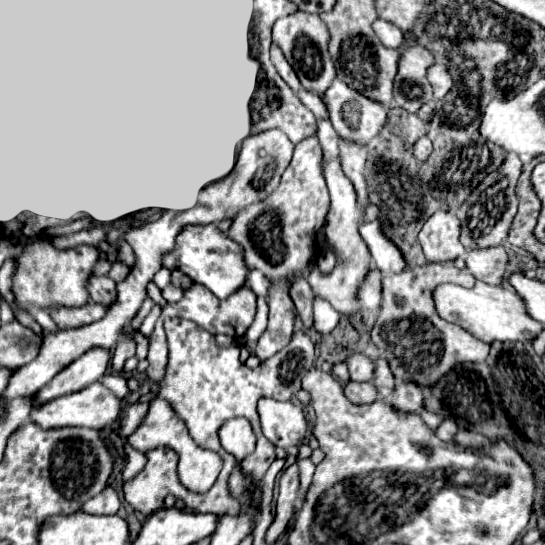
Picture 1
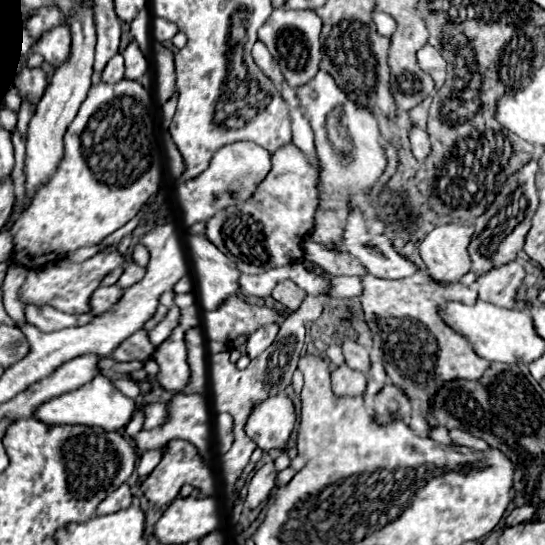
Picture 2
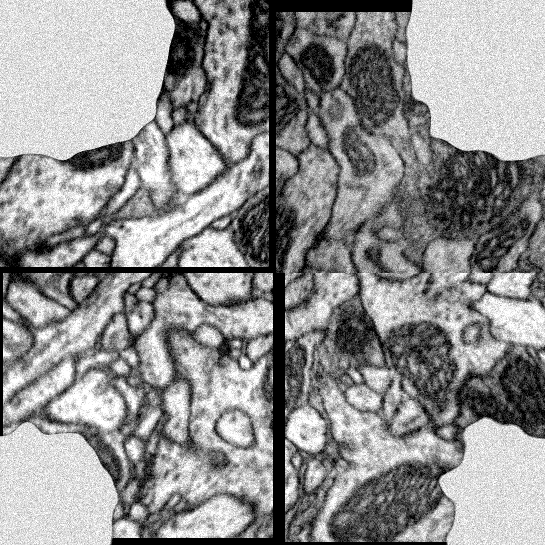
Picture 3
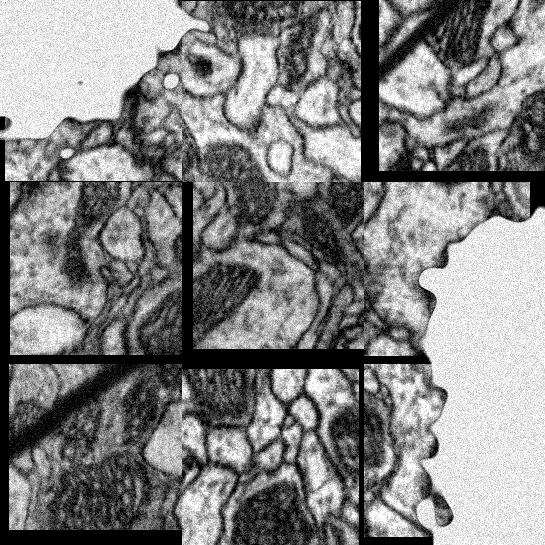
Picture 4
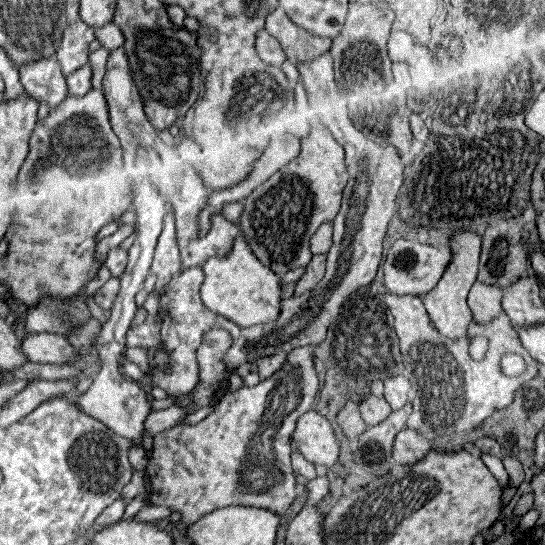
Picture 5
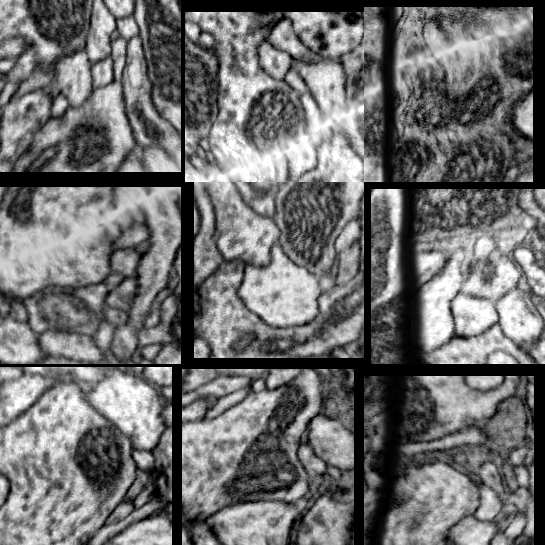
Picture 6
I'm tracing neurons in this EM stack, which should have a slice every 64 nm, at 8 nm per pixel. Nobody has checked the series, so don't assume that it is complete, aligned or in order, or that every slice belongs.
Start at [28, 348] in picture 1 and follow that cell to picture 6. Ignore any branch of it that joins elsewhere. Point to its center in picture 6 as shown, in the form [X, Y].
[79, 348]

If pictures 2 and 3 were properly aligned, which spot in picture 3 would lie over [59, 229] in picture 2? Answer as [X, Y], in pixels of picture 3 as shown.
[22, 210]

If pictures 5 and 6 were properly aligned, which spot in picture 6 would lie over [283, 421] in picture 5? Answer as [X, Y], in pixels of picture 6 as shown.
[290, 422]

